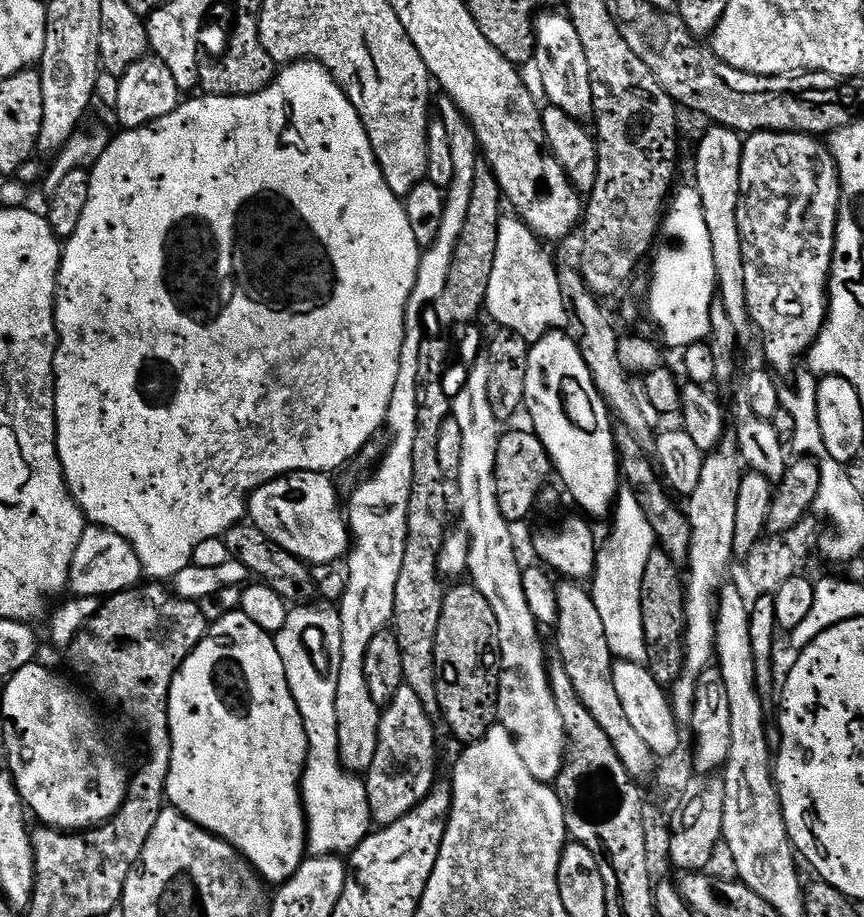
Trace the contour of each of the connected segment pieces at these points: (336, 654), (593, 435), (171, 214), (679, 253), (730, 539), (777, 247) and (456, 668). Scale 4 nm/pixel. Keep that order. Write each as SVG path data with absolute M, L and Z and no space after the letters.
M296 606L291 609L286 618L286 626L282 626L280 632L275 633L274 639L278 646L278 654L282 654L282 662L286 666L286 680L290 686L290 690L294 694L294 702L298 706L298 710L304 719L306 726L306 738L308 739L308 761L304 767L304 778L300 782L300 798L304 802L304 814L308 821L308 842L307 851L315 856L337 856L341 854L351 854L362 841L366 839L369 832L373 831L374 821L370 814L370 802L368 801L368 785L359 775L353 774L344 767L344 763L340 760L340 751L338 750L338 714L334 710L334 702L336 701L336 672L343 669L340 663L340 649L342 648L341 634L341 618L337 609L332 608L308 608L312 606Z
M553 330L529 347L524 408L532 419L531 431L536 433L542 446L546 446L555 475L557 477L560 475L561 482L568 487L569 494L576 499L577 506L581 508L577 509L589 517L607 517L622 488L614 420L604 399L600 397L600 391L596 389L596 383L590 374L590 366L586 366L586 358L582 358L571 335Z
M297 60L297 61L296 61L296 63L295 63L295 64L290 64L290 65L287 65L287 66L284 66L284 67L281 67L281 68L280 68L280 69L279 69L279 71L277 71L277 73L276 73L276 78L275 78L275 80L273 80L273 82L272 82L272 84L271 84L271 86L269 86L269 87L268 87L268 88L267 88L267 89L266 89L266 90L262 90L262 91L261 91L261 92L256 92L256 93L254 93L254 94L253 94L253 95L252 95L252 96L209 96L209 95L207 95L207 94L200 94L200 97L198 97L198 98L197 98L197 100L188 100L188 99L185 99L185 100L184 100L184 101L183 101L183 103L181 103L181 105L180 105L180 107L178 107L178 108L176 108L176 109L175 109L175 110L173 110L173 111L172 111L172 112L171 112L171 113L170 113L170 114L166 114L166 118L158 118L158 119L157 119L157 120L156 120L156 121L154 121L154 123L153 123L153 124L147 124L147 125L146 125L146 126L142 126L142 127L141 127L141 128L130 128L130 129L127 129L127 130L120 130L120 131L117 131L117 133L118 133L118 134L117 134L117 136L115 136L115 135L113 135L113 136L112 136L112 137L111 137L111 139L109 139L109 142L108 142L108 144L107 144L107 145L106 145L106 146L105 146L105 148L104 148L104 153L103 153L103 154L102 154L102 156L101 156L101 157L100 157L100 158L98 158L98 160L97 160L97 162L96 162L96 164L94 164L94 165L92 165L92 167L91 167L91 168L90 168L90 175L89 175L89 178L88 178L88 181L89 181L89 182L90 182L90 194L89 194L89 195L88 195L88 197L87 197L87 198L86 198L86 210L82 210L82 218L81 218L81 220L79 220L79 222L78 222L78 230L74 230L74 234L73 234L73 235L72 235L72 236L69 236L69 237L67 237L67 240L66 240L66 243L65 243L65 244L64 244L64 245L63 245L63 248L62 248L62 255L61 255L61 258L60 258L60 279L59 279L59 281L58 281L58 287L57 287L57 290L56 290L56 357L55 357L55 358L54 358L54 374L55 374L55 375L56 375L56 449L57 449L57 450L58 450L58 458L59 458L59 459L60 459L60 461L61 461L61 462L62 462L62 470L63 470L63 471L64 471L64 477L65 477L65 478L66 478L66 482L67 482L67 483L68 483L68 489L69 489L69 490L70 490L70 491L71 491L71 492L72 492L72 496L73 496L73 497L74 497L74 498L75 498L75 500L76 500L76 504L77 504L77 506L78 506L78 507L80 507L80 509L81 509L81 510L83 510L83 511L84 511L84 519L85 519L85 521L87 521L87 523L88 523L88 524L89 524L89 525L92 525L92 526L95 526L95 527L98 527L98 528L105 528L105 529L106 529L106 530L110 530L110 531L111 531L111 532L113 532L113 533L114 533L114 534L118 534L118 535L119 535L119 536L121 536L121 537L122 537L122 538L126 538L126 542L130 542L130 543L131 543L131 544L132 544L132 545L133 545L133 546L134 546L134 550L135 550L135 551L136 551L136 553L137 553L137 554L138 554L138 558L139 558L139 559L140 559L140 566L141 566L141 569L142 569L142 572L143 572L143 575L144 575L144 576L145 576L145 577L147 577L147 579L148 579L148 580L149 580L149 581L152 581L152 582L168 582L168 581L171 581L171 579L172 579L172 577L173 577L173 576L176 576L176 575L177 575L177 574L178 574L178 573L179 573L179 572L181 572L181 571L182 571L182 569L183 569L183 568L185 568L185 567L186 567L186 565L188 565L188 564L191 564L191 563L193 563L193 556L194 556L194 554L195 554L195 548L196 548L196 547L198 547L198 546L201 546L201 545L202 545L202 542L206 542L206 540L207 540L207 539L214 539L214 538L216 538L216 537L219 537L219 538L220 538L220 537L223 537L223 535L224 535L224 533L225 533L225 532L227 532L227 531L228 531L228 530L230 530L230 529L231 529L231 528L232 528L232 527L234 527L234 526L235 526L235 525L236 525L236 524L239 524L239 523L241 523L241 521L243 521L243 520L244 520L244 519L245 519L245 517L247 517L247 516L248 516L248 498L249 498L249 496L251 496L251 494L252 494L252 492L253 492L253 491L254 491L254 490L258 490L258 489L259 489L259 488L260 488L260 487L262 487L262 485L263 485L263 484L265 484L265 483L266 483L266 482L270 482L270 481L271 481L271 480L276 480L276 479L278 479L278 478L279 478L279 476L286 476L286 475L288 475L288 473L289 473L289 472L322 472L322 473L325 473L325 474L332 474L332 473L335 473L335 471L334 471L334 470L335 470L335 468L340 468L340 467L342 467L342 466L343 466L343 464L348 464L348 463L350 463L350 462L351 462L351 460L352 460L352 459L354 459L354 458L355 458L355 456L357 456L357 457L359 457L359 456L360 456L360 455L361 455L361 453L363 453L363 451L364 451L364 448L365 448L365 447L366 447L366 446L367 446L367 445L368 445L368 444L369 444L369 442L370 442L370 441L371 441L371 440L372 440L372 439L373 439L373 437L375 437L375 436L372 436L372 435L374 435L374 434L375 434L375 432L376 432L376 431L378 431L378 430L379 430L379 428L381 428L381 429L383 429L383 428L384 428L384 427L385 427L385 424L386 424L386 421L387 421L387 419L388 419L388 411L389 411L389 410L390 410L390 397L391 397L391 396L392 396L392 395L393 395L393 394L394 394L394 382L398 382L398 370L399 370L399 369L400 369L400 363L401 363L401 362L402 362L402 346L403 346L403 345L404 345L404 315L405 315L405 314L406 314L406 310L407 310L407 309L408 309L408 303L409 303L409 302L410 302L410 294L411 294L411 293L412 293L412 291L413 291L413 290L414 290L414 282L415 282L415 281L416 281L416 279L417 279L417 278L418 278L418 266L419 266L419 265L420 265L420 253L421 253L421 251L422 251L422 245L420 245L420 243L419 243L419 242L418 242L418 238L417 238L417 237L416 237L416 235L415 235L415 234L414 234L414 230L413 230L413 229L412 229L412 223L411 223L411 222L410 222L410 218L409 218L409 217L408 217L408 215L407 215L407 214L406 214L406 210L405 210L405 209L404 209L404 202L403 202L403 199L401 199L401 197L398 197L398 196L396 196L396 195L395 195L395 194L393 194L393 192L392 192L392 191L391 191L391 190L390 190L390 186L386 186L386 178L385 178L385 177L384 177L384 175L383 175L383 174L382 174L382 170L381 170L381 169L380 169L380 163L379 163L379 162L378 162L378 158L377 158L377 157L376 157L376 154L375 154L375 152L374 152L374 146L370 146L370 138L369 138L369 137L368 137L368 135L367 135L367 134L366 134L366 130L365 130L365 129L364 129L364 127L363 127L363 126L362 126L362 118L361 118L361 117L360 117L360 115L359 115L359 114L358 114L358 110L354 110L354 106L353 106L353 105L352 105L352 103L351 103L351 102L350 102L350 98L349 98L349 97L348 97L348 96L347 96L347 95L346 95L346 93L344 93L344 92L343 92L343 90L341 90L341 89L340 89L340 87L339 87L339 86L338 86L338 82L337 82L337 81L336 81L336 79L334 79L334 77L332 77L332 72L331 72L331 71L330 71L330 70L326 70L326 69L325 69L325 68L323 68L323 66L322 66L322 65L320 65L320 64L319 64L319 62L318 62L318 61L317 61L317 60Z
M694 186L675 189L662 223L664 245L654 252L656 261L652 264L652 285L648 288L648 312L654 323L660 327L661 341L667 346L683 350L692 344L703 343L710 335L710 306L718 296L714 250L710 246L710 230L706 230L706 214L702 214L702 198Z
M725 435L720 445L707 453L698 490L686 500L686 515L692 527L692 545L686 565L684 594L684 668L670 685L673 714L680 726L691 725L694 690L701 674L710 667L716 651L716 598L730 572L734 557L734 522L738 511L738 486L746 465L740 459L735 435Z
M753 132L744 140L740 167L740 205L738 206L738 234L742 238L742 266L746 266L746 306L749 321L764 339L764 356L773 373L788 372L807 357L809 348L820 336L828 314L828 275L832 272L832 255L836 245L836 217L842 207L840 176L836 172L836 159L823 139L803 132Z
M460 582L457 588L449 587L444 593L444 605L441 608L441 618L438 620L437 641L434 642L434 656L436 660L436 670L439 675L437 682L438 702L440 703L440 713L442 720L448 724L453 736L461 743L467 746L475 741L480 741L486 734L486 730L493 727L498 720L498 694L500 693L500 639L498 638L498 618L494 618L494 610L490 606L490 602L486 602L486 598L477 588L473 588L471 583Z

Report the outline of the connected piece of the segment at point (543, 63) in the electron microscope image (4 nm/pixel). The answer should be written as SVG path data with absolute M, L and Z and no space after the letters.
M544 10L537 15L536 55L534 65L540 71L540 84L548 95L547 103L558 110L566 110L575 120L584 122L593 115L594 90L590 82L590 62L586 62L586 50L582 50L582 38L574 30L567 15L556 10Z

